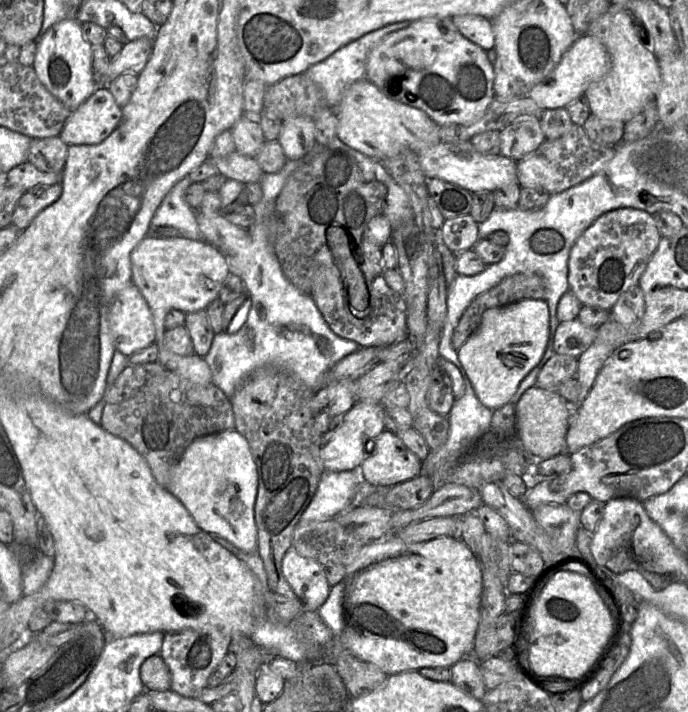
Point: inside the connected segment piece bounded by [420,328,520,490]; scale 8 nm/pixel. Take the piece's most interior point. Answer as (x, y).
(473, 455)

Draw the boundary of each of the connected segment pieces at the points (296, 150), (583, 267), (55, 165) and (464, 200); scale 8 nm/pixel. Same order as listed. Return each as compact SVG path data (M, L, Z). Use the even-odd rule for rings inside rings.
M301 116L282 121L277 141L287 160L302 158L316 143L314 121Z
M618 208L602 214L571 248L568 282L582 306L611 310L618 298L638 284L661 239L655 219L635 208Z
M60 136L34 138L30 144L27 161L44 172L62 172L68 145Z
M428 178L426 188L445 220L470 214L473 202L470 191L438 178Z

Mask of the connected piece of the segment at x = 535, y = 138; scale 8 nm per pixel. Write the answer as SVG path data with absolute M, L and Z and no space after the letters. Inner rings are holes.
M523 115L500 132L500 155L519 161L546 140L540 117Z

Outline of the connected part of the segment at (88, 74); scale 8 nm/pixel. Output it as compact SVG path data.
M77 19L52 25L37 46L33 68L47 90L73 112L96 89L92 70L92 49Z

